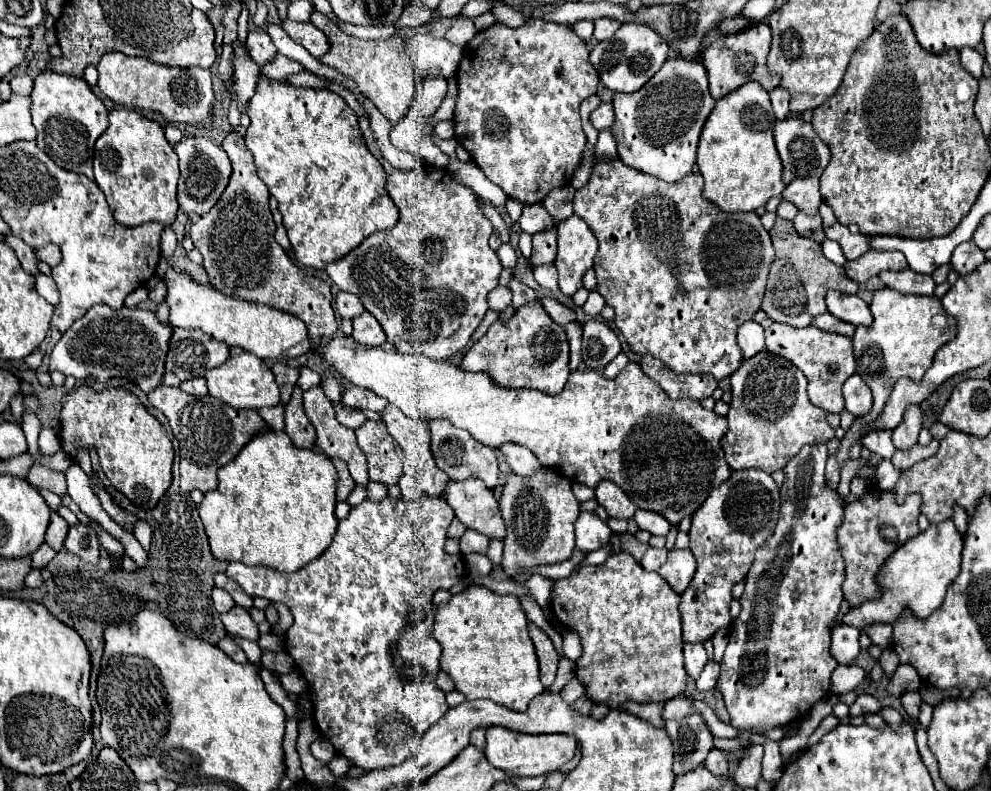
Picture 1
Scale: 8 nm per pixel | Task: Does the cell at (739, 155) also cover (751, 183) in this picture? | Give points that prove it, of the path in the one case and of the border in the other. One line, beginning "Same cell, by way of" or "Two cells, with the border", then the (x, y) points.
Same cell, by way of (749, 170)

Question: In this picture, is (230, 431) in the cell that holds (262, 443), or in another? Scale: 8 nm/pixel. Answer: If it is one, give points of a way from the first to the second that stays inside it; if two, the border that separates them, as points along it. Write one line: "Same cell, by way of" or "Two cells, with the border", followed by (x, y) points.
Two cells, with the border (220, 470), (237, 457), (237, 454), (251, 441), (253, 436), (256, 436), (260, 431), (268, 427)

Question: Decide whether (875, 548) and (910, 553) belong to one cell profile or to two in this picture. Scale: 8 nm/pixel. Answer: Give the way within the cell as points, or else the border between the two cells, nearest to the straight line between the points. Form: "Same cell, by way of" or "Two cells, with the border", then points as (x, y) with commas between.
Two cells, with the border (865, 602), (881, 598), (882, 586), (878, 581), (881, 568), (897, 551), (897, 548), (904, 546), (911, 538), (917, 537), (917, 534), (920, 533)

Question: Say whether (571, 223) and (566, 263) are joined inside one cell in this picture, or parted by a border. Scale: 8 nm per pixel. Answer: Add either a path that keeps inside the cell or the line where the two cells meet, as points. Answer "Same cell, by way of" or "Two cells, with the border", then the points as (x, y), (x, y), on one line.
Same cell, by way of (563, 245)

